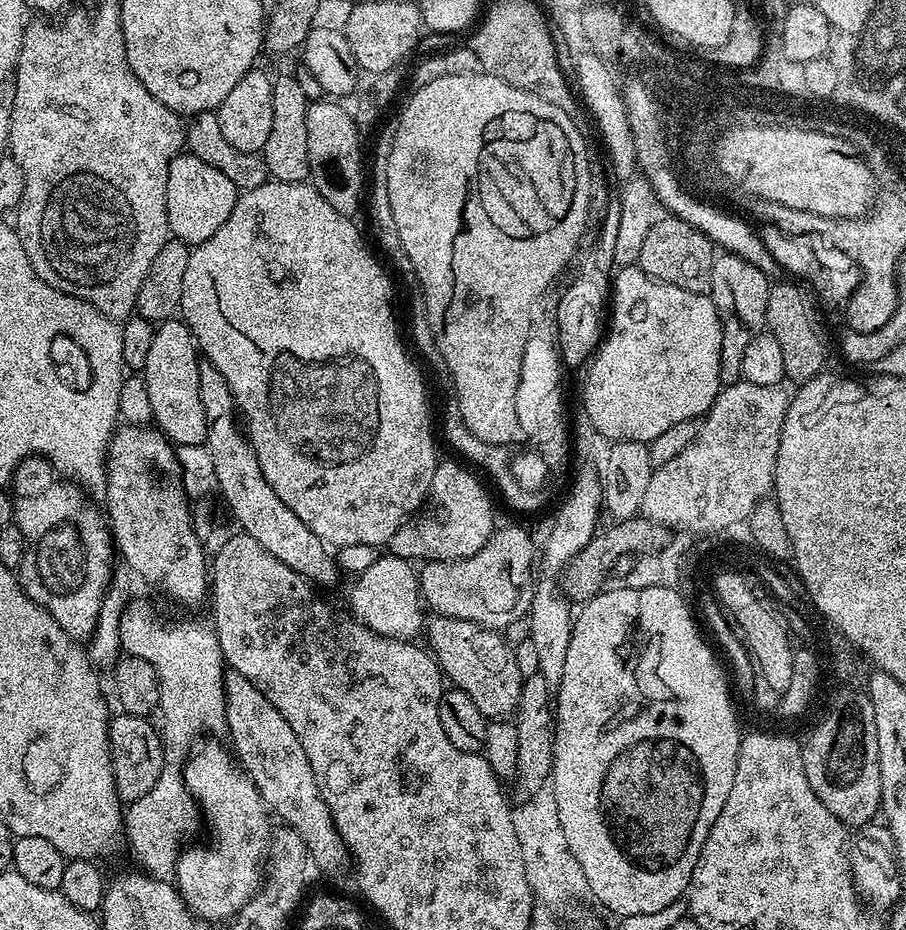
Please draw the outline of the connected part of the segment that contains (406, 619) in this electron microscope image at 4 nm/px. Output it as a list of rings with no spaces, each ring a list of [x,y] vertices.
[[[391,554],[377,555],[375,562],[365,572],[359,573],[357,580],[360,581],[353,586],[347,605],[355,619],[378,635],[389,636],[391,640],[412,642],[419,632],[421,635],[426,616],[420,613],[422,597],[418,572],[409,561]]]

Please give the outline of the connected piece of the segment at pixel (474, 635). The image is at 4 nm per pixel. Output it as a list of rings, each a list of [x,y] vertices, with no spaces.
[[[433,615],[427,621],[426,636],[427,632],[429,644],[427,647],[436,663],[439,664],[441,673],[449,681],[452,679],[451,683],[455,687],[470,694],[470,698],[474,698],[474,706],[478,706],[478,710],[482,710],[486,718],[508,718],[515,713],[517,706],[520,705],[525,673],[520,672],[520,664],[512,653],[513,645],[499,631],[483,628],[481,624],[475,624],[469,620],[455,620],[452,616]]]

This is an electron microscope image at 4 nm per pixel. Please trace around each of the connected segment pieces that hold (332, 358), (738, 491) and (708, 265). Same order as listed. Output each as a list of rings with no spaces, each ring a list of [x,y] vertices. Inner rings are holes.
[[[270,178],[254,190],[240,192],[237,195],[234,210],[230,210],[230,218],[226,218],[226,222],[222,222],[222,226],[218,226],[218,230],[214,230],[214,234],[210,234],[210,238],[206,238],[206,242],[197,244],[192,248],[190,262],[186,266],[186,279],[182,281],[182,302],[180,303],[182,319],[192,331],[192,339],[196,341],[199,351],[205,359],[214,366],[218,366],[222,378],[226,378],[226,386],[230,386],[232,397],[236,400],[236,408],[239,409],[242,416],[242,411],[244,411],[246,435],[252,441],[252,448],[256,452],[266,482],[270,482],[274,494],[278,494],[278,498],[282,498],[282,502],[286,502],[286,506],[290,506],[290,510],[294,510],[294,514],[298,514],[298,518],[302,518],[302,522],[306,522],[306,526],[310,526],[310,530],[314,530],[314,534],[318,534],[320,540],[336,550],[346,546],[358,546],[359,544],[374,549],[387,545],[388,541],[394,538],[396,531],[407,522],[413,513],[413,509],[416,508],[416,504],[420,503],[420,497],[425,494],[426,490],[430,490],[434,482],[434,470],[438,463],[436,440],[432,437],[432,408],[428,405],[428,388],[424,385],[424,376],[420,373],[419,366],[408,357],[408,352],[404,349],[404,340],[400,337],[400,328],[396,325],[396,312],[392,309],[392,280],[388,277],[389,269],[387,267],[384,269],[380,265],[381,257],[375,251],[372,253],[368,249],[368,244],[364,241],[364,236],[360,233],[360,228],[355,224],[356,222],[353,217],[344,216],[338,210],[334,210],[334,206],[330,206],[330,202],[326,202],[326,198],[322,198],[322,194],[318,194],[318,190],[313,188],[311,183],[291,184]]]
[[[743,379],[738,384],[721,387],[716,401],[699,421],[694,442],[690,442],[678,458],[659,465],[653,471],[640,512],[644,516],[652,513],[659,520],[684,528],[708,531],[738,520],[748,509],[759,505],[773,491],[776,482],[778,446],[790,399],[784,390],[780,386],[754,386]]]
[[[664,214],[656,224],[650,226],[642,245],[638,266],[652,280],[678,286],[690,294],[708,296],[714,282],[714,262],[717,255],[717,245],[702,230],[698,230],[698,226],[682,222],[682,218],[677,216]]]

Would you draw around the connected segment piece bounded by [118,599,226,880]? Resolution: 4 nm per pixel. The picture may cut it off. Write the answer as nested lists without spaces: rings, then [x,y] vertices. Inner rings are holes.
[[[133,599],[118,618],[120,624],[119,647],[129,656],[146,658],[154,666],[160,683],[159,715],[164,715],[162,724],[162,739],[164,741],[164,765],[162,774],[158,774],[158,782],[154,782],[154,790],[138,798],[133,804],[127,805],[122,812],[122,836],[132,847],[134,855],[140,859],[139,867],[147,875],[158,880],[168,880],[176,871],[176,857],[185,843],[184,835],[201,827],[202,813],[196,799],[184,785],[184,766],[193,751],[192,735],[195,732],[220,732],[226,728],[226,698],[224,697],[224,674],[226,665],[220,644],[216,640],[215,631],[199,628],[196,624],[167,624],[152,613],[152,608],[142,601]]]

